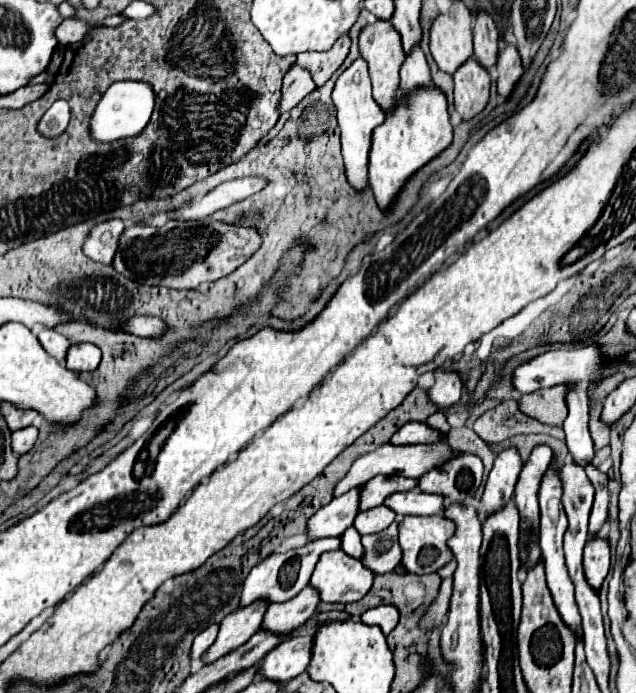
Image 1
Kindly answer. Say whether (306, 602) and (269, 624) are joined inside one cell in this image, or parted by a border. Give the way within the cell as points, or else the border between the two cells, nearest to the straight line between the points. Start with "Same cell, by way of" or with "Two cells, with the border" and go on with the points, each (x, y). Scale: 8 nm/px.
Same cell, by way of (293, 611)

